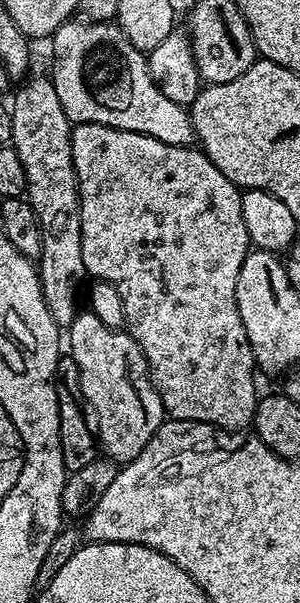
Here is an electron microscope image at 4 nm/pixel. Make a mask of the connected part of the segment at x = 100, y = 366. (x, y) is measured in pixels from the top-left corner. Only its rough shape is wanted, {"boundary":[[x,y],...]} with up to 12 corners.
{"boundary":[[85,308],[67,328],[100,453],[139,456],[167,415],[137,341]]}

